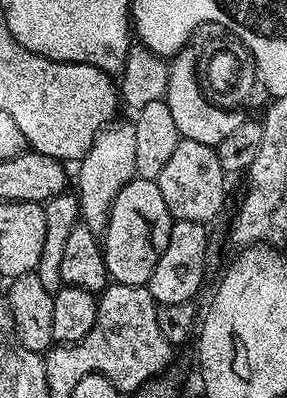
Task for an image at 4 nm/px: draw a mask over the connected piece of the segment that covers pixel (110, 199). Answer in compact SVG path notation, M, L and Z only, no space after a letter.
M113 123L96 136L90 150L79 161L80 173L74 176L74 192L80 198L80 220L97 234L103 233L107 226L110 206L118 198L118 192L136 176L134 154L138 146L134 142L134 123L120 123Z

